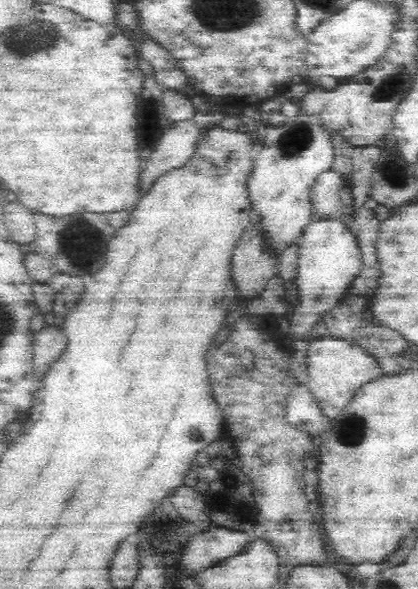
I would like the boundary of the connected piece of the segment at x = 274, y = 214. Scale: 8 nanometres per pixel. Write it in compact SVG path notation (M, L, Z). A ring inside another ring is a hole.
M289 110L284 125L263 128L253 169L245 180L245 197L249 201L248 228L257 231L257 249L273 265L278 266L285 254L300 243L305 226L314 218L311 189L315 175L332 167L333 162L330 138L305 115Z

